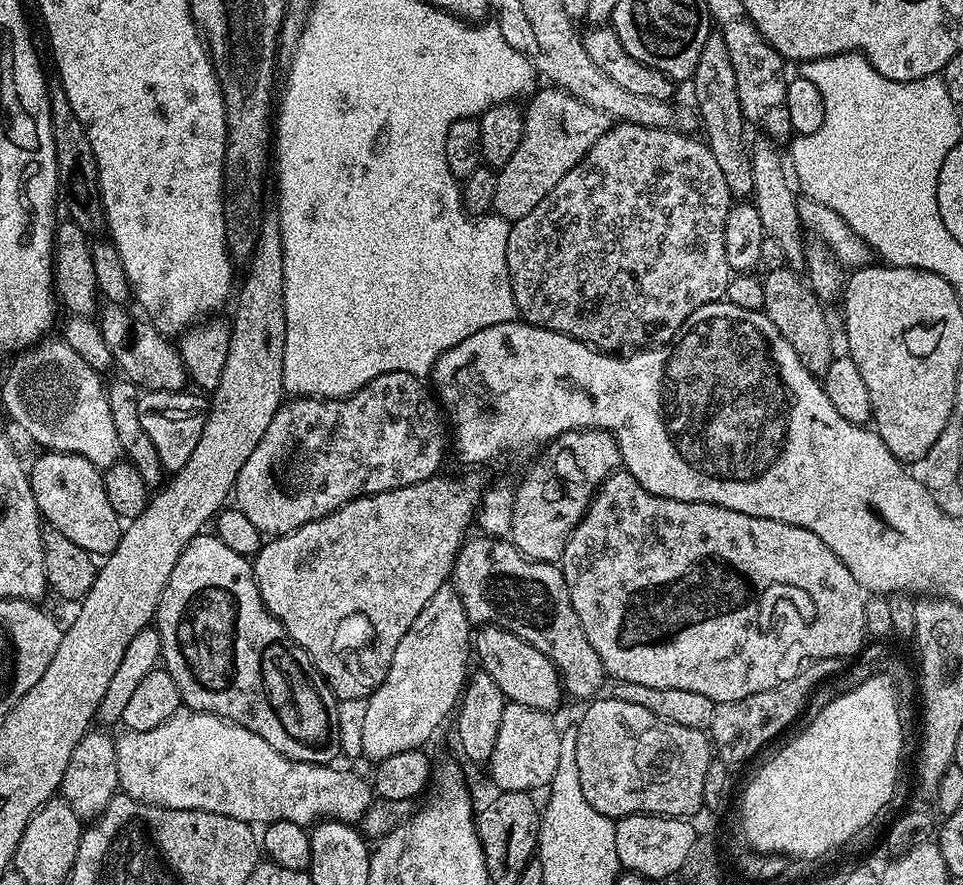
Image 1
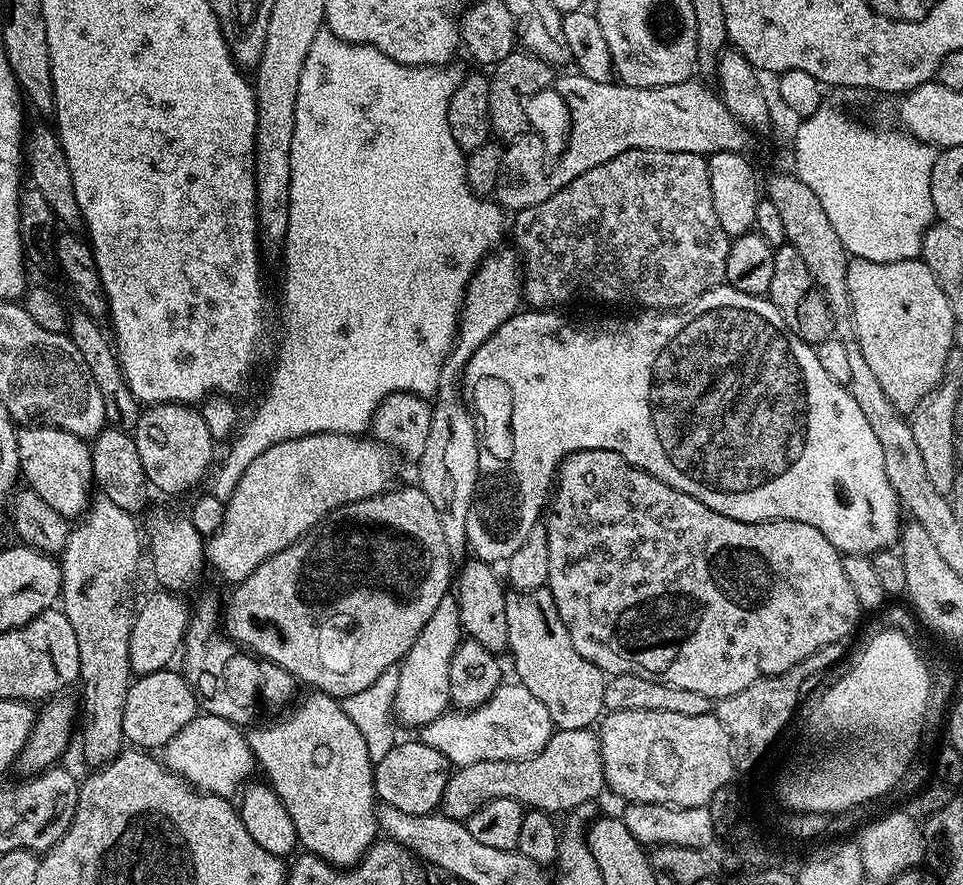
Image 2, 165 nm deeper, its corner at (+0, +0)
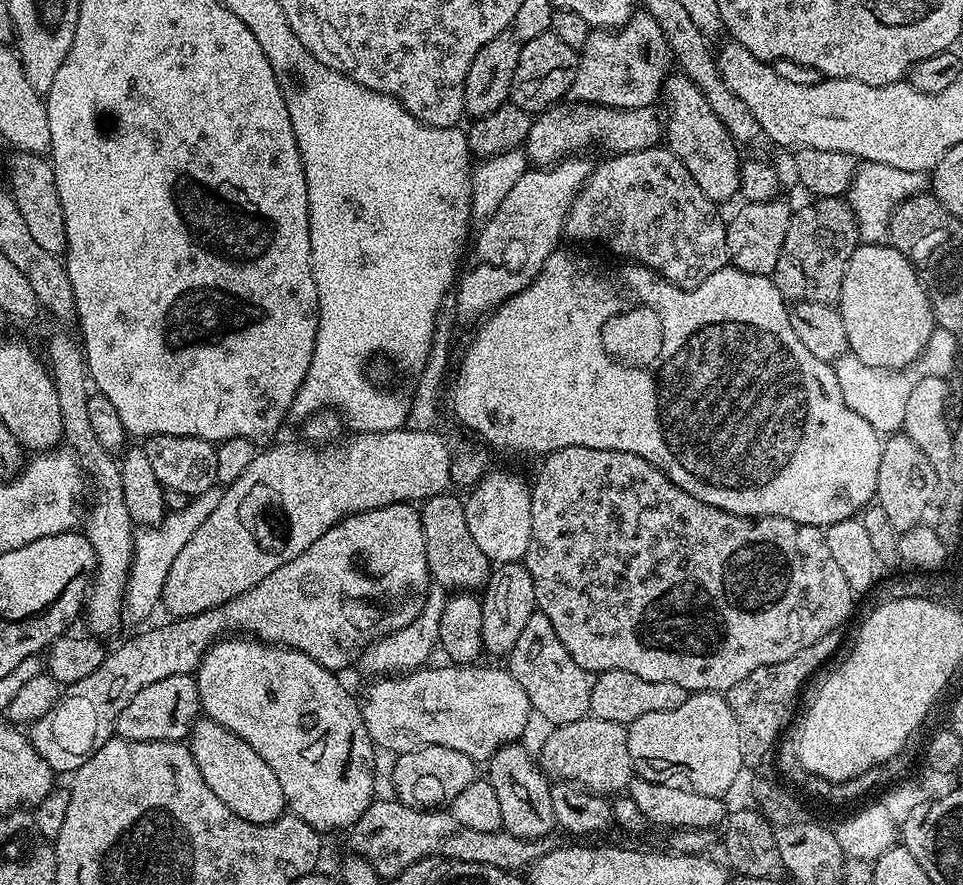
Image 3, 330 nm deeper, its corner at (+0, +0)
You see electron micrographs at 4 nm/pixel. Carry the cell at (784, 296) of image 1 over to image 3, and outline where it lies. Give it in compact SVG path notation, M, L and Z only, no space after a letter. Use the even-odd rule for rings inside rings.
M826 196L797 207L790 218L790 226L786 226L786 242L782 242L782 254L778 254L778 266L772 271L771 279L776 288L783 294L785 301L822 302L839 305L842 294L842 278L846 274L846 266L850 262L850 254L854 254L856 245L861 243L860 227L854 218L852 208L847 199L839 196Z

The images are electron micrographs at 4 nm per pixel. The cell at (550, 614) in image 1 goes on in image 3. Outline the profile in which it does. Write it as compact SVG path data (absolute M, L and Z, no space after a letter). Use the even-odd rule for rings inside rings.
M539 610L532 613L530 622L526 622L522 634L518 634L518 642L506 657L506 667L518 686L526 690L533 713L549 720L549 725L578 722L583 716L589 715L590 690L594 690L596 676L570 658L570 650L562 646L562 638L554 634L554 626L550 626L550 618L546 618L546 614Z

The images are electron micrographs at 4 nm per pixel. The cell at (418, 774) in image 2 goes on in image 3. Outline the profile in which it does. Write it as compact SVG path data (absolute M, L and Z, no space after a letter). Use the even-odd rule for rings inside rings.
M426 746L412 752L402 752L392 764L392 788L395 799L411 808L436 810L451 805L452 799L470 782L478 779L477 761L446 746Z

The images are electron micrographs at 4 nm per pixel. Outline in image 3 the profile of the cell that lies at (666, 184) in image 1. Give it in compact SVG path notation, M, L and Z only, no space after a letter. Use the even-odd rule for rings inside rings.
M653 146L637 152L612 154L601 164L593 167L587 182L568 211L564 223L564 236L572 240L589 240L609 248L616 256L624 256L625 261L653 268L662 278L680 288L696 288L710 274L722 270L729 263L726 246L725 217L716 213L717 205L706 194L702 194L698 182L690 178L690 170L668 147Z

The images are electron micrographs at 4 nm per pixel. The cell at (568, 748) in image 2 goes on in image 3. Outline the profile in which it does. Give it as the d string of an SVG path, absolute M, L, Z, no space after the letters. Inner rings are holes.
M591 714L578 722L561 724L551 729L538 752L541 772L553 781L570 780L597 794L620 794L634 779L630 762L628 730L618 722L606 722Z

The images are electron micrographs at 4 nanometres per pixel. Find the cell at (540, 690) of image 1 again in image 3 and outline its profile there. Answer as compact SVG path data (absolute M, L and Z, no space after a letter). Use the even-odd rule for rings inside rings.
M452 495L431 496L418 508L422 518L422 532L426 534L428 574L435 583L437 580L442 587L449 588L449 593L475 593L487 585L494 568L486 554L478 550L474 537L470 534L470 526L466 526L464 500Z

